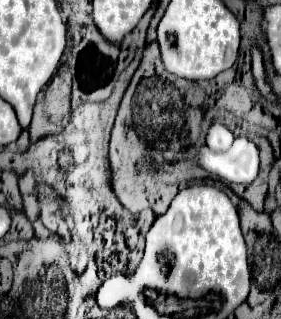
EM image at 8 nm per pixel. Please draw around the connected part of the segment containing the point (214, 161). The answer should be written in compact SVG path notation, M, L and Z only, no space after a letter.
M240 136L234 140L232 148L222 154L204 146L198 154L198 164L218 174L224 182L248 184L254 182L260 172L260 148L252 140Z

